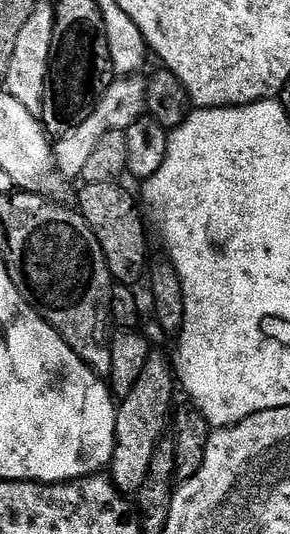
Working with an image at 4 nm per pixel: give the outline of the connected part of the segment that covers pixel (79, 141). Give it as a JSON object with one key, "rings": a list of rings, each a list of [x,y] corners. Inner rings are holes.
{"rings":[[[141,75],[117,77],[113,84],[108,85],[101,93],[99,103],[91,111],[91,115],[87,115],[87,119],[83,119],[83,123],[79,123],[79,127],[60,134],[56,138],[55,144],[53,145],[53,155],[59,173],[61,169],[63,176],[81,179],[83,177],[83,167],[86,166],[87,159],[94,153],[95,147],[98,146],[99,139],[102,139],[103,135],[113,131],[125,132],[139,118],[146,116],[146,84],[146,78],[144,76],[141,78]]]}

